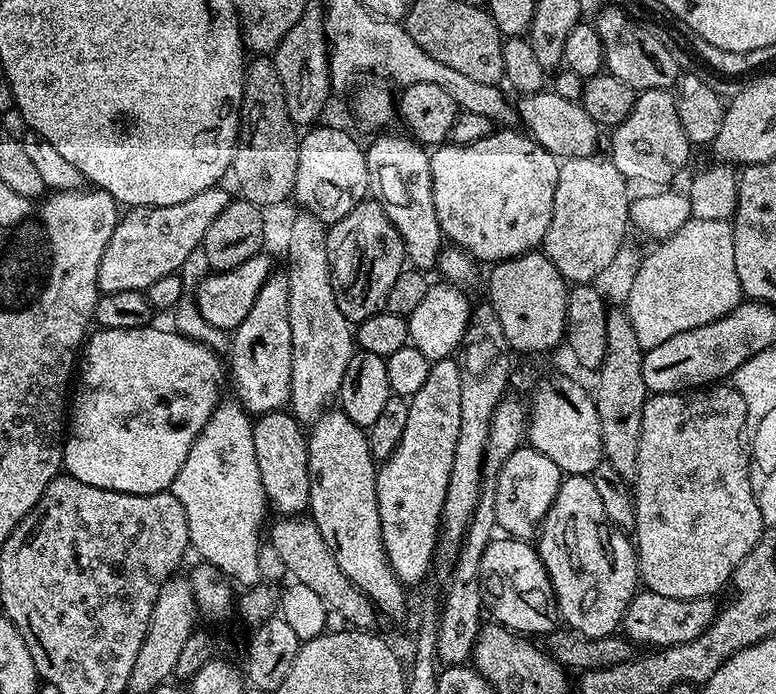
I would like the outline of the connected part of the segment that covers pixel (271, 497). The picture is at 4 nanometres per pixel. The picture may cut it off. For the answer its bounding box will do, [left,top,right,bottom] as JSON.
[254,411,310,517]

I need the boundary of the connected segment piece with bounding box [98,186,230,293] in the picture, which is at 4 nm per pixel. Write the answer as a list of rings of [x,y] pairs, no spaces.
[[[217,186],[207,188],[202,194],[194,194],[194,198],[186,198],[186,202],[178,202],[174,206],[125,211],[116,222],[114,234],[110,234],[110,242],[106,242],[106,250],[98,266],[101,293],[118,290],[147,293],[158,278],[179,273],[186,258],[193,256],[203,245],[210,222],[226,210],[229,199],[230,193],[224,186]]]

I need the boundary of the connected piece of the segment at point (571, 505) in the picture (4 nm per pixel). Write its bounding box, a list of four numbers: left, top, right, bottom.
[538,475,638,638]

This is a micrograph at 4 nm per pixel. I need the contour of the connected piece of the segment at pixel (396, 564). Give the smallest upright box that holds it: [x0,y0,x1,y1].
[376,359,462,586]

